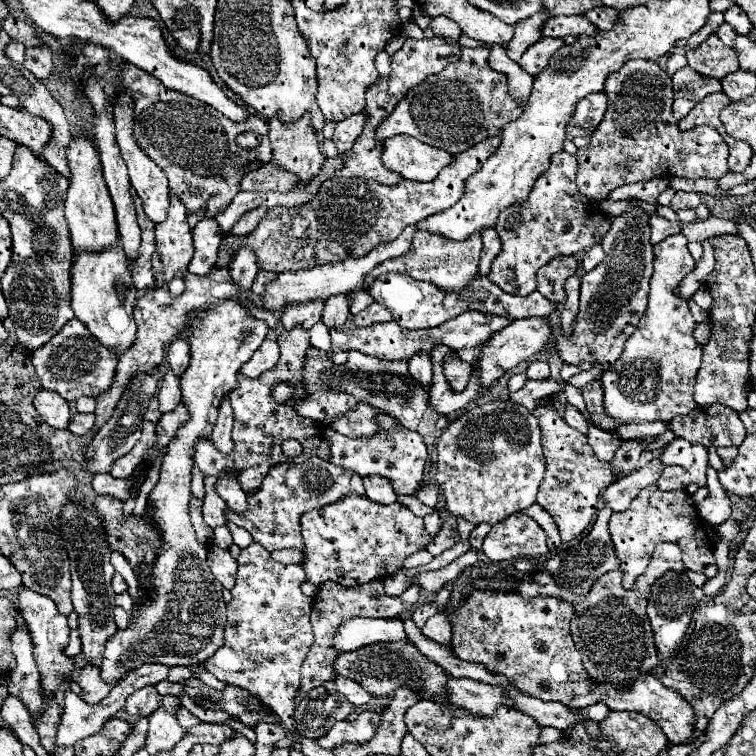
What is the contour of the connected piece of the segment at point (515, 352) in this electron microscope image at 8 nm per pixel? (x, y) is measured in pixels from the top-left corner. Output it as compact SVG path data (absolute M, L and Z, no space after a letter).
M548 317L546 319L516 319L508 327L504 327L502 331L494 333L492 339L486 343L486 347L482 349L482 357L476 365L480 369L482 385L490 387L496 379L500 379L506 371L516 367L520 361L534 357L538 351L544 349L550 335L552 335L552 325L550 325Z

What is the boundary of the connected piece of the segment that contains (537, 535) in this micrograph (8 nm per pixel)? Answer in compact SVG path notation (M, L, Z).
M514 513L502 523L492 525L482 545L484 555L492 561L506 561L518 557L540 557L548 551L546 533L524 513Z

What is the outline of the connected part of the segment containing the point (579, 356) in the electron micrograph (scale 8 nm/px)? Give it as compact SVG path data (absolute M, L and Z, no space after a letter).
M632 205L626 213L612 217L610 231L602 239L606 257L596 269L592 269L590 273L586 273L582 277L580 315L576 319L574 333L570 337L564 337L564 335L556 337L556 349L560 351L562 361L574 363L574 365L578 365L578 361L590 361L590 363L602 363L604 369L610 369L612 363L622 353L626 339L638 325L640 317L646 311L646 303L648 303L648 279L652 273L652 263L654 263L654 253L652 253L652 243L650 243L650 217L652 215L644 209L640 209L638 205Z

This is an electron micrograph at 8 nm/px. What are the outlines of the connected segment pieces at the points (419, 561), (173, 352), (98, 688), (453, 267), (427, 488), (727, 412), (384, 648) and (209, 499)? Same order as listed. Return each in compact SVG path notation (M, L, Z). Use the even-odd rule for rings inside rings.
M426 549L424 551L418 551L418 553L414 553L410 559L406 559L406 563L404 563L404 567L406 569L416 569L416 567L424 567L424 565L428 565L430 561L434 559L434 555L430 555Z
M176 339L168 345L168 363L176 377L186 371L186 363L190 363L190 345L184 339Z
M86 665L80 673L78 673L78 685L84 691L84 701L94 705L98 701L102 701L108 691L112 691L114 687L110 687L110 683L102 683L100 677L100 669L94 665Z
M418 231L414 235L412 249L406 255L402 255L398 259L390 259L390 261L382 263L378 269L374 269L374 273L370 273L370 277L366 279L368 283L364 287L370 287L378 275L394 271L394 273L406 273L406 275L410 275L418 281L434 283L442 291L458 291L458 289L466 287L466 283L470 283L470 279L480 275L480 271L478 271L480 249L482 249L480 233L474 233L466 241L450 241L450 239L444 239L444 237L438 237L438 235Z
M422 485L414 491L414 497L420 499L424 505L436 507L436 503L438 503L438 485Z
M720 403L698 407L688 415L674 417L670 421L670 429L676 437L704 447L738 447L746 437L746 429L742 427L738 413Z
M376 643L376 645L368 645L350 653L344 653L336 659L334 669L338 671L338 675L354 679L358 683L362 683L362 687L366 687L366 691L370 691L372 695L382 695L388 697L392 695L400 685L408 685L412 689L416 689L422 699L430 699L430 701L438 701L438 703L448 703L444 697L444 683L446 683L446 675L442 671L440 665L436 665L434 661L426 659L414 645L410 643Z
M204 477L204 489L206 489L206 495L204 495L204 509L202 509L202 515L204 515L204 521L206 525L210 525L212 529L220 527L220 525L226 525L226 501L218 495L216 491L216 477Z

